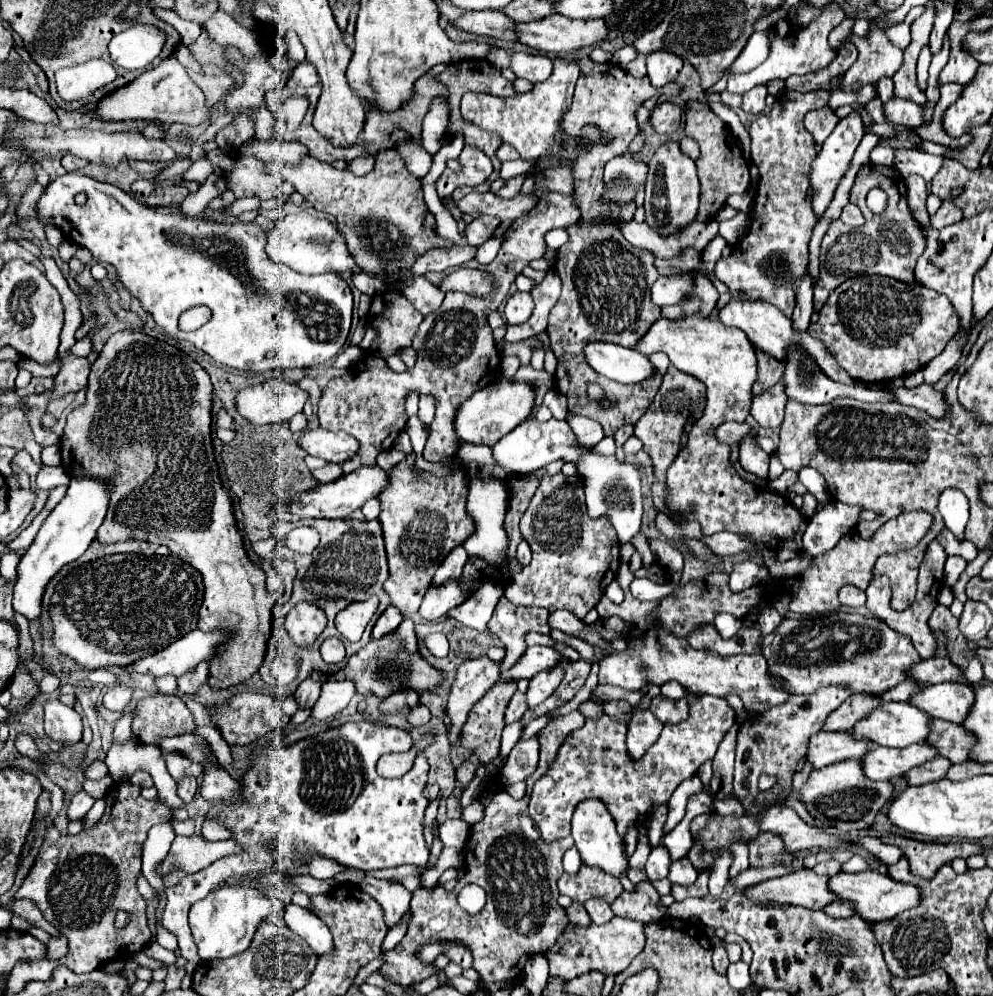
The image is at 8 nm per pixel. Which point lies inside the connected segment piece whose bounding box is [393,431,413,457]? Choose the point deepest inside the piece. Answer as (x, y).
(402, 443)

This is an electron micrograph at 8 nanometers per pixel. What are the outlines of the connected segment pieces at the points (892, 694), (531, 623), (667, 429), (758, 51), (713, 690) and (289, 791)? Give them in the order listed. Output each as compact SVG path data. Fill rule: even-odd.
M907 679L907 681L899 683L895 689L889 689L889 693L881 693L881 697L883 697L883 701L907 701L907 699L911 699L913 693L917 693L921 689L923 687L917 687L917 683L909 683L909 679Z
M501 599L497 603L487 627L505 643L507 649L507 655L501 661L501 673L507 671L513 663L517 663L517 659L521 659L521 655L527 651L525 635L529 631L551 635L549 611L541 607L517 607L507 599Z
M673 365L667 369L661 389L655 395L655 401L651 403L651 407L643 413L643 417L635 423L635 435L643 441L643 451L647 455L651 455L653 459L653 487L651 487L651 495L653 495L653 503L659 511L667 513L665 507L665 471L669 469L669 465L673 463L673 459L679 453L679 443L681 443L681 433L687 421L695 421L697 417L701 417L701 399L705 397L705 385L699 379L693 379L691 375L685 375L683 371L677 371Z
M765 29L765 31L755 31L745 49L741 51L741 55L733 61L733 65L729 67L727 75L741 75L745 71L751 71L753 67L759 67L761 61L765 61L769 57L769 49L771 49L771 35L773 29Z
M623 561L619 567L619 573L617 573L617 581L625 593L623 603L617 605L603 595L595 609L599 611L599 615L603 619L617 615L631 625L631 631L627 635L629 651L617 653L613 657L599 661L599 669L601 669L599 671L599 683L617 685L617 687L623 687L627 691L639 691L647 679L657 683L657 685L663 685L665 681L675 679L691 691L699 691L699 693L707 693L707 695L715 695L715 697L725 697L727 693L735 693L745 703L745 709L749 713L755 713L755 715L761 711L767 711L769 707L777 707L777 705L785 703L785 699L791 697L791 693L781 687L781 679L777 679L775 675L769 673L769 665L767 665L767 659L763 655L723 657L723 655L717 655L715 651L697 651L697 649L689 647L689 643L685 639L677 639L677 637L673 637L661 629L653 631L653 627L647 625L647 615L657 607L657 601L643 603L631 595L629 583L633 581L633 573L629 571L629 565ZM643 665L645 667L649 665L647 671L641 671Z
M359 721L345 723L290 746L282 744L281 731L274 731L272 737L269 745L255 749L255 765L247 769L243 777L245 801L241 805L227 807L225 803L215 803L207 813L207 817L223 819L223 823L233 831L233 839L241 843L247 853L223 857L207 869L187 875L179 885L167 889L163 927L177 935L181 957L189 961L185 967L189 975L201 961L187 925L189 909L193 903L205 899L217 883L233 881L249 873L267 873L275 863L273 851L268 847L272 840L283 843L279 853L285 869L305 863L303 859L293 859L293 849L297 847L301 851L333 859L339 865L363 871L399 867L405 863L425 867L429 861L423 835L425 809L429 805L423 795L429 771L425 757L417 755L409 773L399 779L385 779L375 771L375 763L381 755L409 751L413 747L409 731Z

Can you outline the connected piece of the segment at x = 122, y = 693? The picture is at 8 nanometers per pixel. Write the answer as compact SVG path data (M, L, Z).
M117 683L115 687L111 687L111 689L105 693L103 705L107 705L109 711L123 711L125 705L129 703L131 695L133 695L133 689L131 689L131 687Z

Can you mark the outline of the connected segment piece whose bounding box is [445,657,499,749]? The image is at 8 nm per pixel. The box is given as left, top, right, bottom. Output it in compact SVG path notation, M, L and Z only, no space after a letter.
M475 657L463 663L451 685L451 695L445 713L451 719L447 737L453 749L461 745L461 727L465 725L471 707L497 683L499 663L489 657Z

